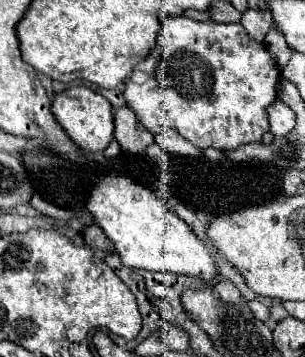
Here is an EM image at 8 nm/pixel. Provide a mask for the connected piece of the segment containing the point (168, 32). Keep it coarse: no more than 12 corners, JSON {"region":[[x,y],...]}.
{"region":[[166,18],[124,96],[154,134],[234,150],[280,68],[242,24]]}

